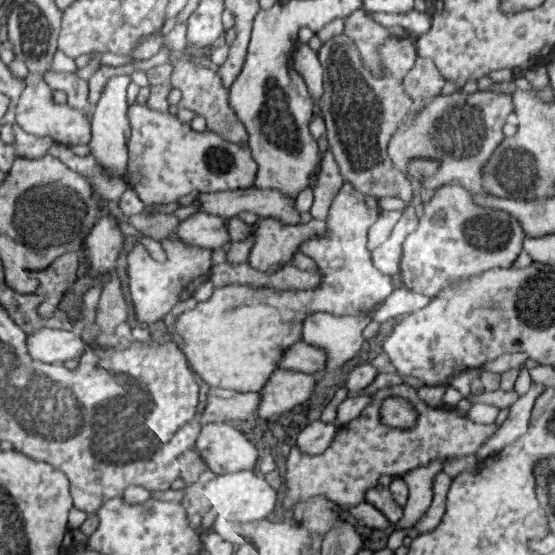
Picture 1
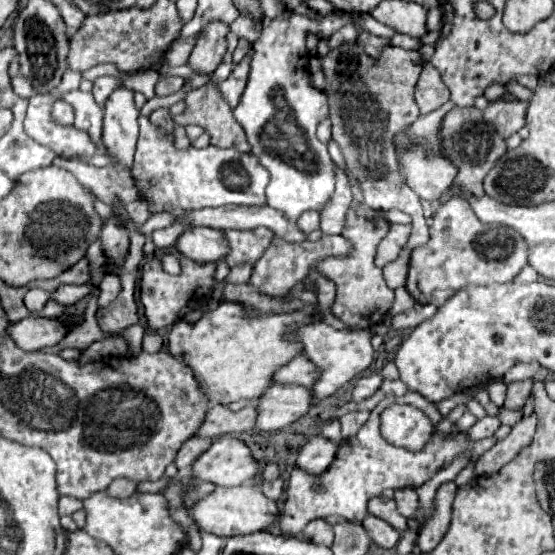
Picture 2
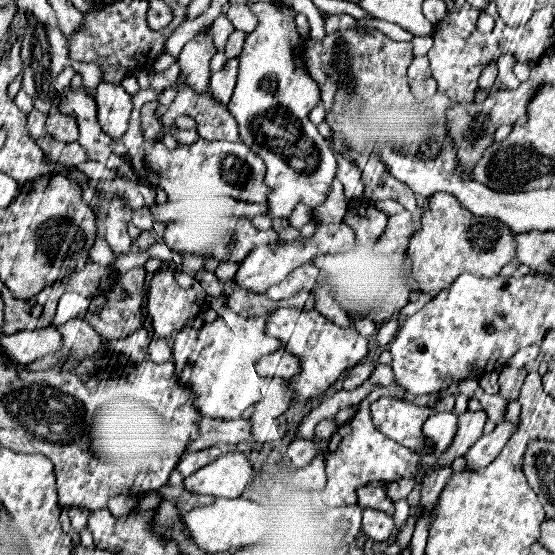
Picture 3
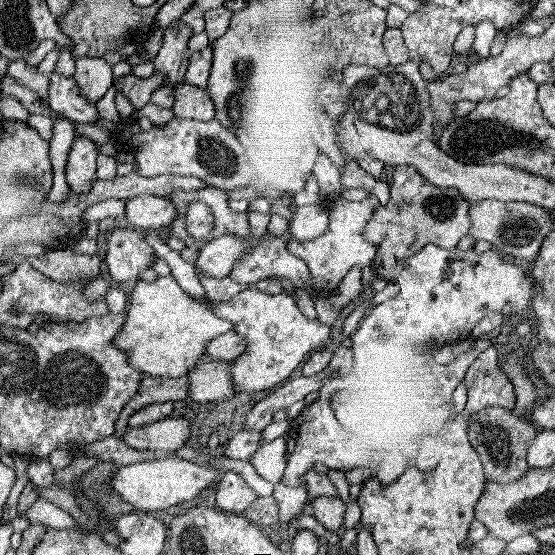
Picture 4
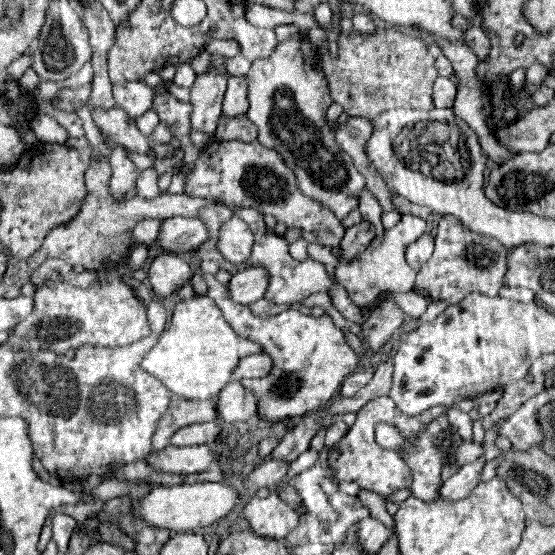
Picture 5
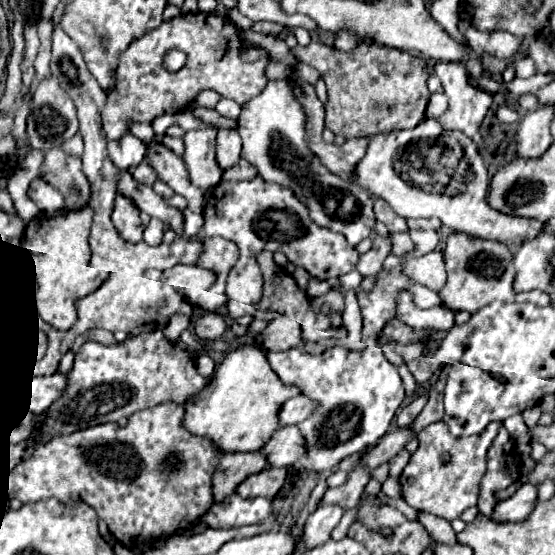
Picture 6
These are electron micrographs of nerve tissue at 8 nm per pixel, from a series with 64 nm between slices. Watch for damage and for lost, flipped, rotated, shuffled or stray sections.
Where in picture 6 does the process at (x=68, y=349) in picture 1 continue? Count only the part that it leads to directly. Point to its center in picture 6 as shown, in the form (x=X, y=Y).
(x=36, y=394)

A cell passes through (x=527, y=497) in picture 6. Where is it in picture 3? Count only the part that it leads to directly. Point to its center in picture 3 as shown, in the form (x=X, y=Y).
(x=486, y=451)

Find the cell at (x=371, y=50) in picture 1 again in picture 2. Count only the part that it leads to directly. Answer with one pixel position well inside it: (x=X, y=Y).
(x=372, y=45)

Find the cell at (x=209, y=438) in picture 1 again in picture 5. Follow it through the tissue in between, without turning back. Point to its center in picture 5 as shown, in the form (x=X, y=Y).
(x=191, y=461)

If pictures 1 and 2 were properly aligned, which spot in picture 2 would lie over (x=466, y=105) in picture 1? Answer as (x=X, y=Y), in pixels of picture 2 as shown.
(x=475, y=117)

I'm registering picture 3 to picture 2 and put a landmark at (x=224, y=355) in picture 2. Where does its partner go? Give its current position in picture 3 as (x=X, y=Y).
(x=229, y=365)

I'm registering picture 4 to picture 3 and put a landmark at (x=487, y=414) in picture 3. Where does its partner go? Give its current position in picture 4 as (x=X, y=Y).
(x=440, y=384)

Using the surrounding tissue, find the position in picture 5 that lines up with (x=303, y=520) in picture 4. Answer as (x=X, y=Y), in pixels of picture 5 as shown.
(x=342, y=542)

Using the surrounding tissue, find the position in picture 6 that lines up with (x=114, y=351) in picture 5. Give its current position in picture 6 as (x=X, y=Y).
(x=167, y=412)

